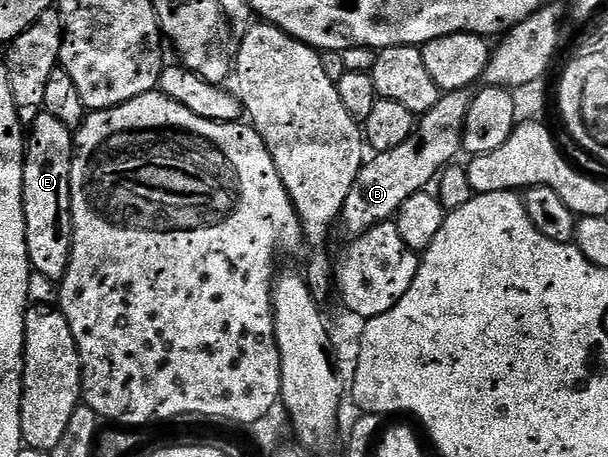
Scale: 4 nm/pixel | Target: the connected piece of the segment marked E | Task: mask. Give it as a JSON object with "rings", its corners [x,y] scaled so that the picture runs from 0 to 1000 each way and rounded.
{"rings":[[[69,243],[59,267],[48,274],[43,309],[43,352],[39,354],[39,495],[46,530],[49,584],[76,613],[100,617],[115,580],[115,549],[122,536],[122,497],[118,495],[118,354],[122,352],[123,291],[92,249]]]}

